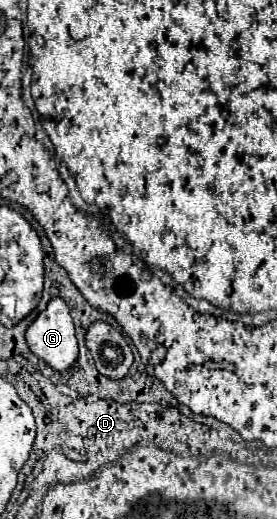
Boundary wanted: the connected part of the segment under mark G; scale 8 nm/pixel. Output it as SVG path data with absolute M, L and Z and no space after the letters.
M61 298L49 300L47 308L27 330L29 350L45 360L53 370L67 370L77 360L75 324L67 304Z

